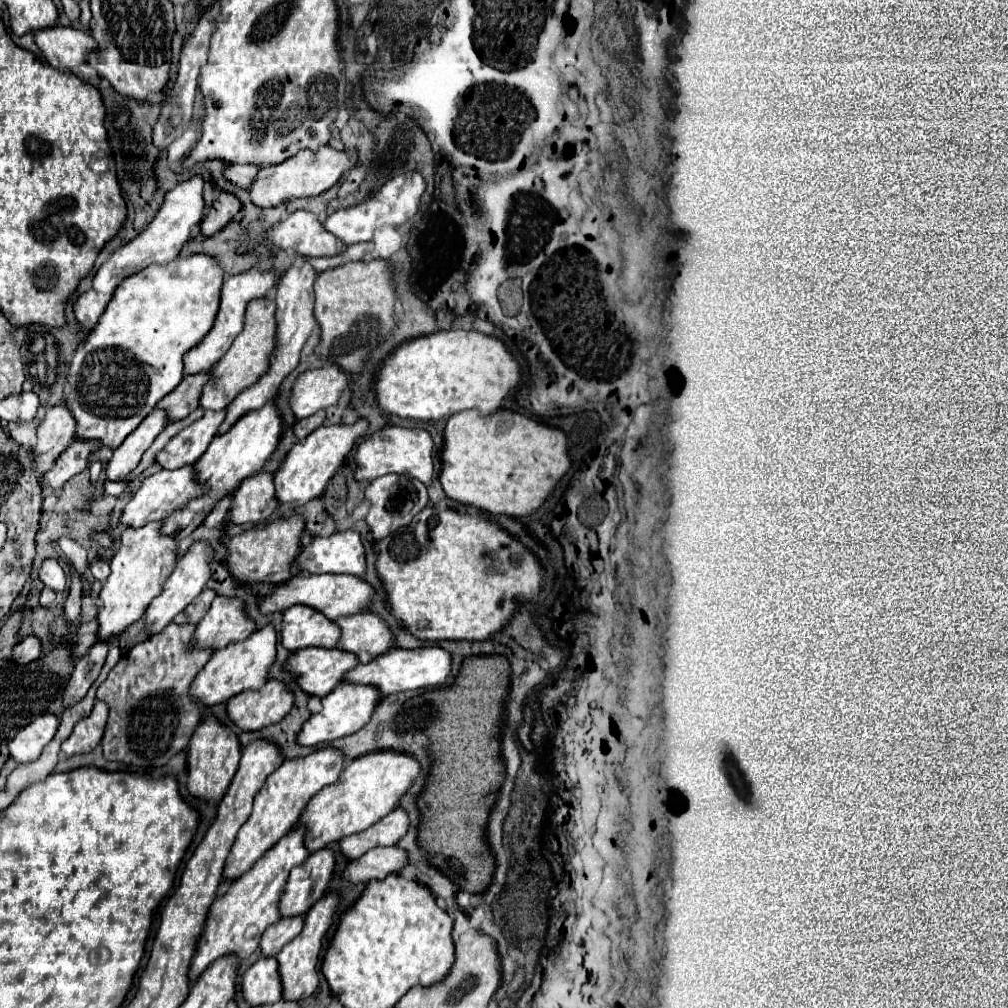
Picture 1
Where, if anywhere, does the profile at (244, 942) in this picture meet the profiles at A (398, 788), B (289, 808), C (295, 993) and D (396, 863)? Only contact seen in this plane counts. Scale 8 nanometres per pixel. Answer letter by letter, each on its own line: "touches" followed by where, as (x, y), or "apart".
A: touches (306, 836)
B: touches (267, 850)
C: apart
D: apart

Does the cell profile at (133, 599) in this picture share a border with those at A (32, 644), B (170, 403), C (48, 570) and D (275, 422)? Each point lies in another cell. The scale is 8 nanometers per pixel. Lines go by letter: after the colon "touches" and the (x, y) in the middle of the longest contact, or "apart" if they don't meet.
A: apart
B: apart
C: apart
D: touches (164, 533)

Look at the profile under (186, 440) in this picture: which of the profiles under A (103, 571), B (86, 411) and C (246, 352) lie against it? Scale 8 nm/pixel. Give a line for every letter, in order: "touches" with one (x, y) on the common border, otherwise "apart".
A: apart
B: apart
C: touches (214, 409)

